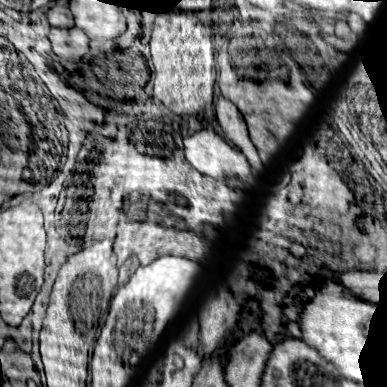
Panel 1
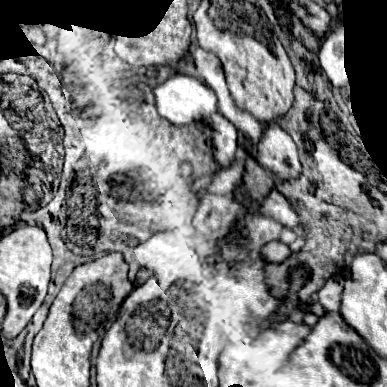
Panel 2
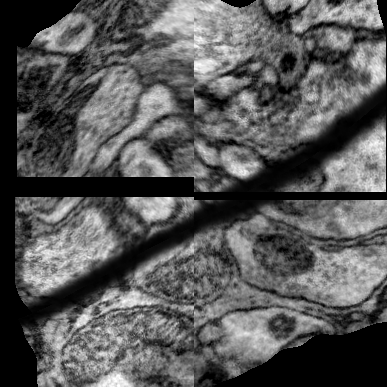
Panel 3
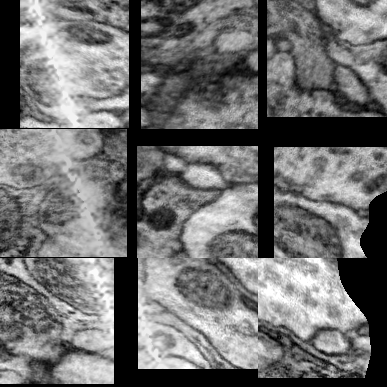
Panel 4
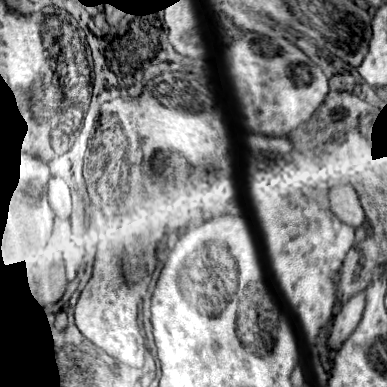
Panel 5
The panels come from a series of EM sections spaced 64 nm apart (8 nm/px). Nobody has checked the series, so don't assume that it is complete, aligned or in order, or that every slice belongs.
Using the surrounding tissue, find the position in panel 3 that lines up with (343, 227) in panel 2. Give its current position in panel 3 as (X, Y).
(242, 32)

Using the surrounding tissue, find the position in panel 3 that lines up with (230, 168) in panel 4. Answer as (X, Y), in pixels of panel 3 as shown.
(265, 154)

